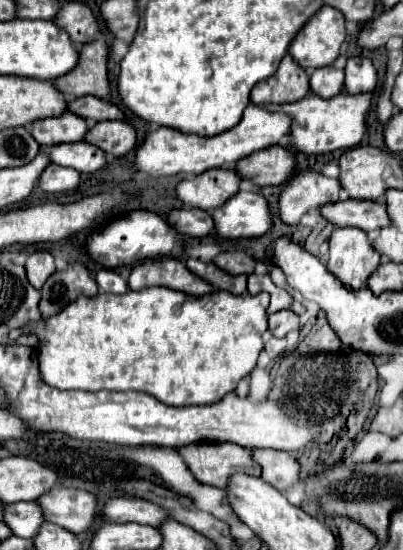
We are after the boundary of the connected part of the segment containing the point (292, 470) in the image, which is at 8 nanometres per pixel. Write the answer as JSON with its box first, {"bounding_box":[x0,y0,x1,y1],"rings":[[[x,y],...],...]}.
{"bounding_box":[253,450,301,492],"rings":[[[253,450],[255,460],[261,464],[261,478],[275,486],[279,492],[301,482],[301,464],[291,452],[279,450]]]}

